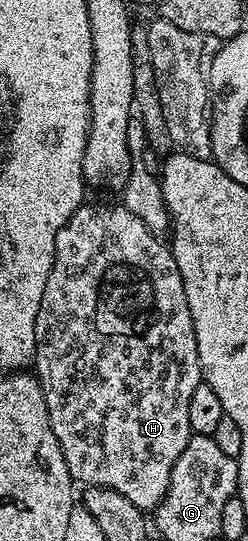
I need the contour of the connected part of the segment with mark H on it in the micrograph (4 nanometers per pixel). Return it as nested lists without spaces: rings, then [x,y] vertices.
[[[82,203],[75,210],[55,239],[55,259],[51,263],[51,275],[47,275],[47,287],[43,287],[43,303],[39,303],[39,315],[35,315],[37,351],[33,355],[32,364],[37,365],[35,376],[47,403],[51,431],[55,431],[55,439],[59,439],[67,471],[74,482],[81,484],[82,481],[82,486],[85,487],[111,487],[111,491],[119,491],[119,495],[131,499],[131,503],[135,503],[135,507],[142,511],[153,511],[165,497],[167,487],[171,483],[171,467],[175,467],[175,459],[183,455],[183,447],[187,447],[189,442],[191,430],[187,419],[187,406],[191,403],[195,387],[203,381],[199,351],[195,343],[195,327],[191,323],[191,307],[187,307],[183,275],[179,275],[172,248],[166,242],[164,245],[161,242],[164,240],[151,232],[143,223],[143,219],[135,219],[135,215],[131,215],[131,211],[127,211],[124,204],[89,204]]]

